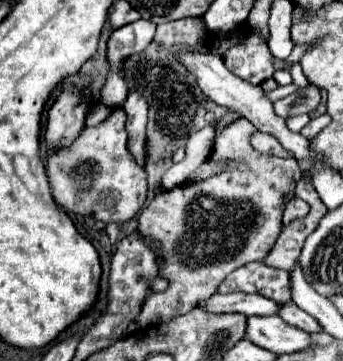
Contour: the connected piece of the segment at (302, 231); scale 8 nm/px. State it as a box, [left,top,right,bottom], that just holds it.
[270,190,326,270]

